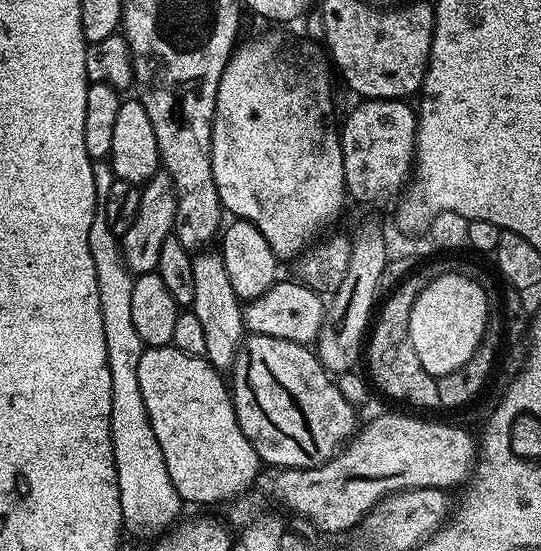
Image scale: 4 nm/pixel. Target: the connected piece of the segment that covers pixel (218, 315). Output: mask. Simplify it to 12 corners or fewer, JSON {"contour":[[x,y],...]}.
{"contour":[[199,251],[193,303],[205,357],[230,370],[243,344],[243,305],[222,252]]}

